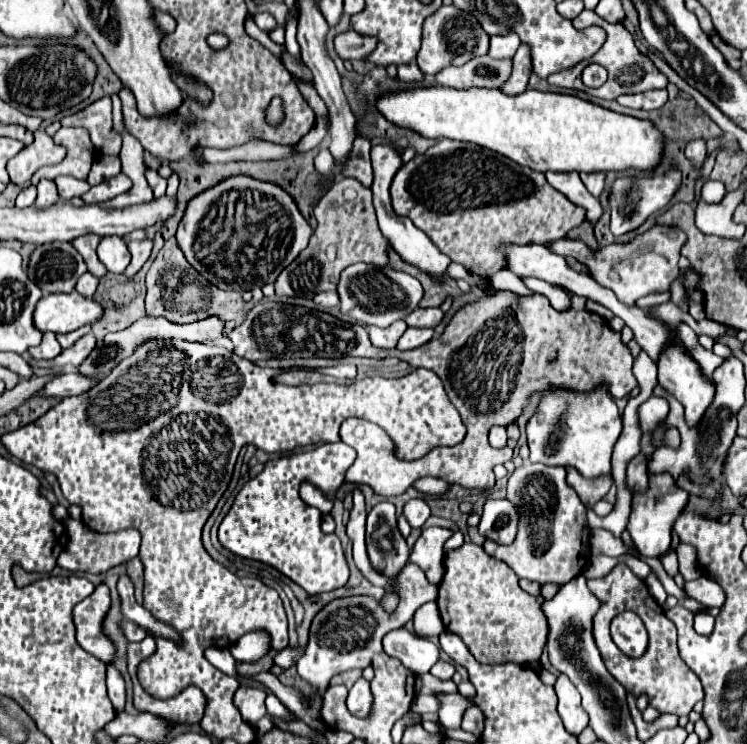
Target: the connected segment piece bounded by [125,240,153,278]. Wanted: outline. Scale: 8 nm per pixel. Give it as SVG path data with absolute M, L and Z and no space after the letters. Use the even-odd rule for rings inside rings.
M145 240L145 242L129 242L127 246L129 246L129 252L131 252L133 260L131 260L131 264L127 266L127 270L125 270L125 276L131 278L131 276L135 276L135 274L143 268L143 264L149 260L153 242L151 242L151 240Z

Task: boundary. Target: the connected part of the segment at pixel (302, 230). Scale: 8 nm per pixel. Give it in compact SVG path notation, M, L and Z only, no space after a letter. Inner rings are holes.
M231 176L189 202L187 212L177 230L177 246L183 250L187 262L207 282L211 282L221 290L241 292L241 288L253 290L255 286L261 288L269 282L275 282L281 270L287 268L299 256L299 252L307 248L311 232L313 232L311 226L305 222L305 218L297 210L297 204L293 202L293 198L289 198L289 194L285 194L285 190L269 182L257 182L255 178ZM227 210L233 210L233 220L229 226L227 226Z

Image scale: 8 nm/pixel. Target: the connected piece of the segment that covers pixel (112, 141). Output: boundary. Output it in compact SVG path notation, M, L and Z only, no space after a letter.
M105 96L93 104L89 104L85 110L71 114L61 120L63 126L83 126L91 134L91 142L97 146L101 154L119 156L121 150L121 134L113 128L111 118L111 98Z

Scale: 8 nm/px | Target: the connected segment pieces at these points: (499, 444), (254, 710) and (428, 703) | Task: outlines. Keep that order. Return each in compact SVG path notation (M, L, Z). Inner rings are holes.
M493 426L489 432L489 444L495 448L503 448L507 444L507 436L505 436L505 428L503 426Z
M243 686L235 692L235 706L237 710L241 712L241 718L247 722L247 724L255 724L259 718L263 718L267 714L265 710L265 690L263 688L249 688L249 686Z
M417 696L413 700L411 710L417 714L425 714L425 712L439 712L439 706L441 702L435 696Z

